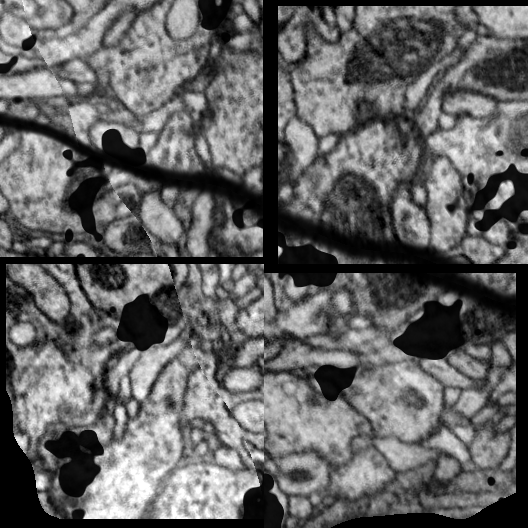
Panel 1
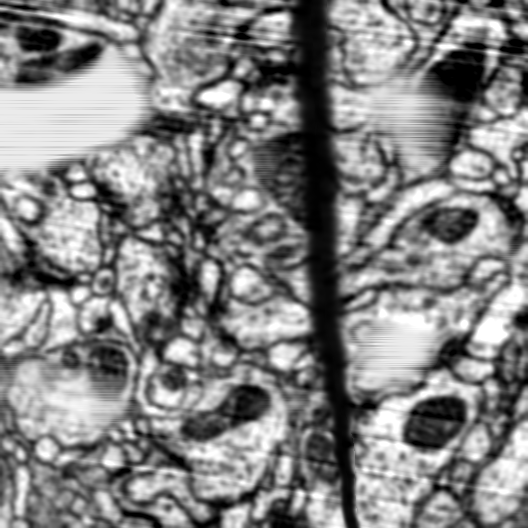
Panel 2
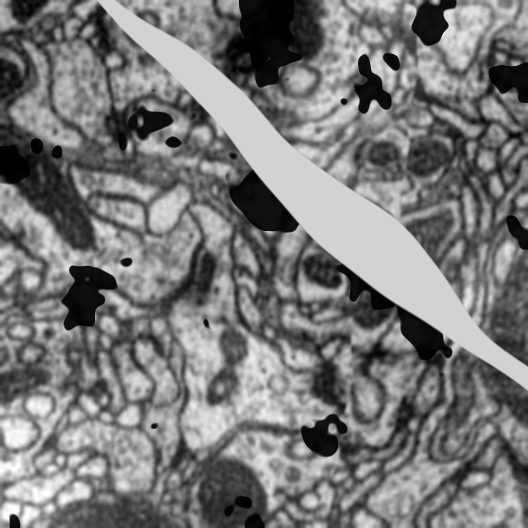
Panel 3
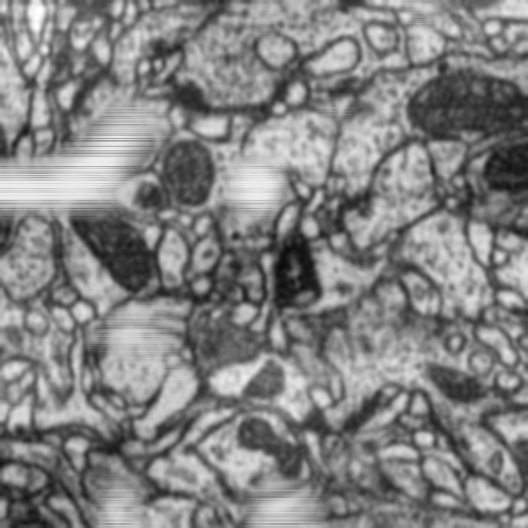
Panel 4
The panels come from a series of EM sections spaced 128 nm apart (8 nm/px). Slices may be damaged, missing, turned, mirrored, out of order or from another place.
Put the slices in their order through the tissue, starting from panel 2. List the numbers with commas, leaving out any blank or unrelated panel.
2, 1, 4, 3

